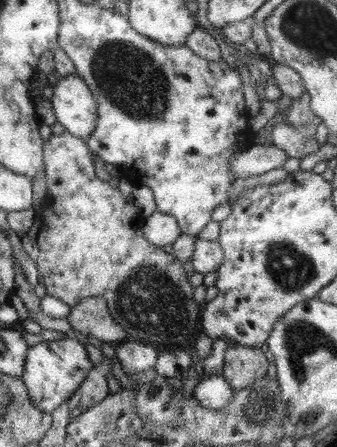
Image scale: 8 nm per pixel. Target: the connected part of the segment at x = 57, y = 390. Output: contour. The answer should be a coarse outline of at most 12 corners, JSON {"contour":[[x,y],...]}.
{"contour":[[73,335],[29,346],[29,399],[51,413],[94,368]]}

